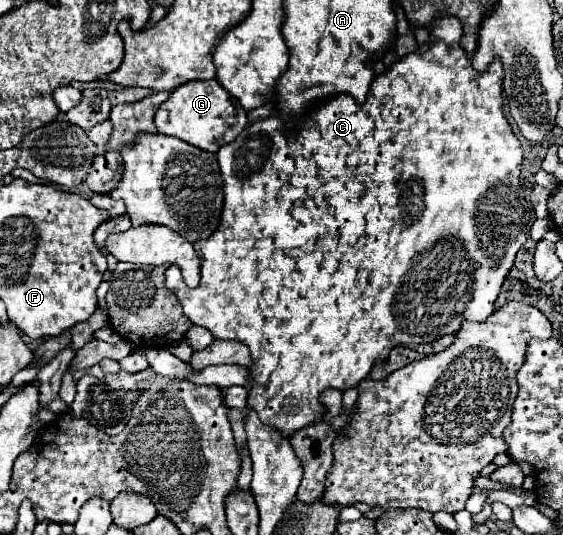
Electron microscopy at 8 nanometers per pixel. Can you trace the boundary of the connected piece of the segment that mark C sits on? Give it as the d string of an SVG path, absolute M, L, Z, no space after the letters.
M446 16L446 18L440 18L436 20L432 26L430 26L430 44L422 44L418 48L418 52L414 54L408 54L406 58L398 60L386 74L378 76L372 86L370 86L370 92L366 96L366 102L364 104L358 104L350 94L338 94L330 100L326 100L324 104L318 104L314 108L310 108L310 112L306 116L302 116L296 124L298 130L294 132L284 132L284 122L272 114L264 120L258 120L254 124L250 124L248 128L244 128L244 132L230 144L226 144L222 150L218 150L218 164L220 164L220 172L222 172L222 178L224 178L224 210L222 210L222 222L218 226L218 230L208 238L208 240L200 240L194 244L198 256L204 260L200 262L200 270L202 270L202 282L198 288L188 288L182 280L182 274L180 274L180 268L176 266L170 266L166 270L166 288L170 292L174 292L174 296L178 298L178 302L182 304L184 308L184 314L186 318L194 324L194 326L204 326L206 330L210 330L210 334L216 338L216 340L236 340L236 342L242 342L250 348L250 356L252 356L252 366L248 368L248 374L250 374L250 386L254 386L254 390L250 388L248 392L248 408L250 410L256 410L260 420L272 428L276 428L284 438L290 438L296 430L302 430L310 424L316 424L316 422L322 422L324 420L324 414L326 414L326 406L320 402L320 394L328 388L336 388L340 392L348 390L348 388L354 388L358 386L362 380L368 378L372 366L376 360L386 360L390 350L400 346L400 344L424 344L424 342L434 342L438 340L438 336L446 336L446 334L456 334L458 328L462 326L464 320L470 320L470 322L484 322L492 312L494 312L494 302L500 294L500 288L502 288L502 282L506 280L512 264L514 264L514 256L516 252L522 248L522 244L526 242L526 236L528 236L528 226L530 226L530 208L524 206L528 204L526 198L524 198L524 190L522 190L519 177L520 176L520 164L522 164L522 146L518 142L518 138L514 136L508 120L504 118L504 112L502 112L502 78L504 78L504 70L502 70L502 64L498 60L494 60L494 64L490 66L488 70L488 76L486 74L478 74L472 64L470 64L470 58L466 56L466 52L462 50L460 46L460 38L462 38L462 24L458 18L454 16Z

